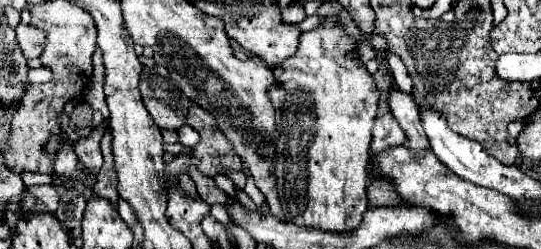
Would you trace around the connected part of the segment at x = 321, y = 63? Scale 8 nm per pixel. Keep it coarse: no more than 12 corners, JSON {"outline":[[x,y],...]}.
{"outline":[[327,17],[273,69],[287,221],[349,231],[379,97]]}

